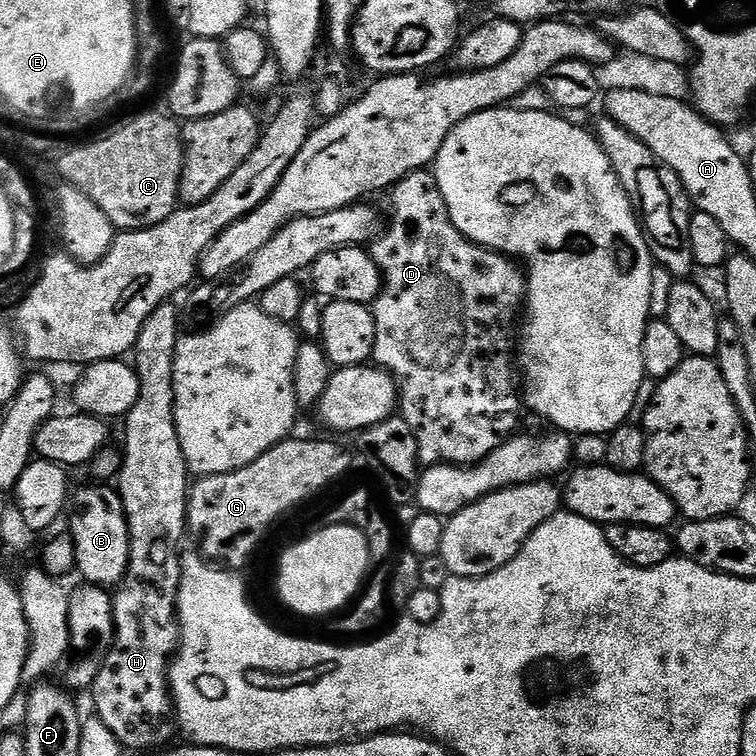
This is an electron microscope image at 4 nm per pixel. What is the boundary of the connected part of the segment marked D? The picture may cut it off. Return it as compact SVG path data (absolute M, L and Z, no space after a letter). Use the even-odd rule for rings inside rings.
M421 170L412 172L405 180L400 180L395 188L391 189L392 221L387 221L386 231L379 238L371 241L370 251L374 262L380 267L384 275L384 289L380 297L371 305L372 313L376 319L376 337L372 360L375 367L383 368L396 377L398 385L398 412L410 427L414 438L418 442L420 463L424 466L434 464L458 464L471 466L479 460L485 460L491 452L498 450L509 436L517 431L520 424L520 408L522 412L522 392L518 387L518 372L514 367L514 336L512 340L512 327L516 324L516 315L521 315L522 305L526 300L526 276L523 271L515 268L513 261L502 252L493 252L484 248L473 240L466 239L454 226L448 213L446 202L438 190L438 182L431 171Z

